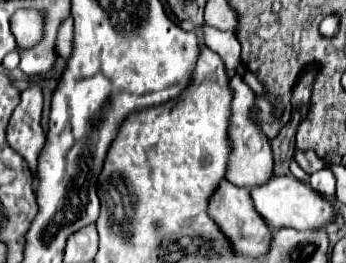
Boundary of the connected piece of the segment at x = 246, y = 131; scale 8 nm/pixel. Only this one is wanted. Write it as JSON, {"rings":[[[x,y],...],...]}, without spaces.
{"rings":[[[234,75],[234,81],[230,81],[230,89],[234,93],[232,101],[232,125],[230,125],[230,165],[226,169],[226,179],[240,187],[254,187],[264,185],[272,177],[272,151],[270,143],[264,137],[260,129],[256,129],[256,123],[250,119],[252,103],[254,103],[254,91],[242,81],[240,75]]]}

